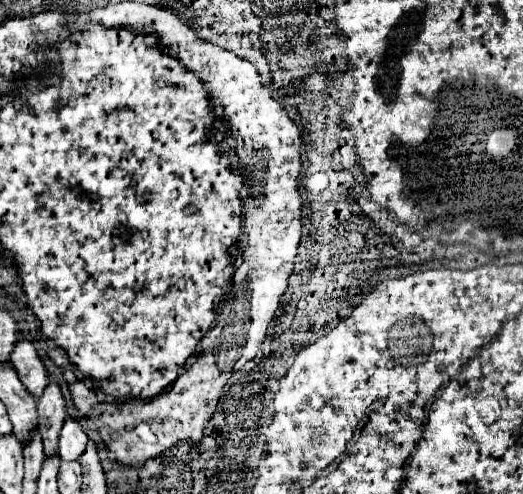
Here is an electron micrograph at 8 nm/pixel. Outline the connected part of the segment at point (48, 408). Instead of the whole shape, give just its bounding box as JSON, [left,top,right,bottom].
[37,378,67,456]

